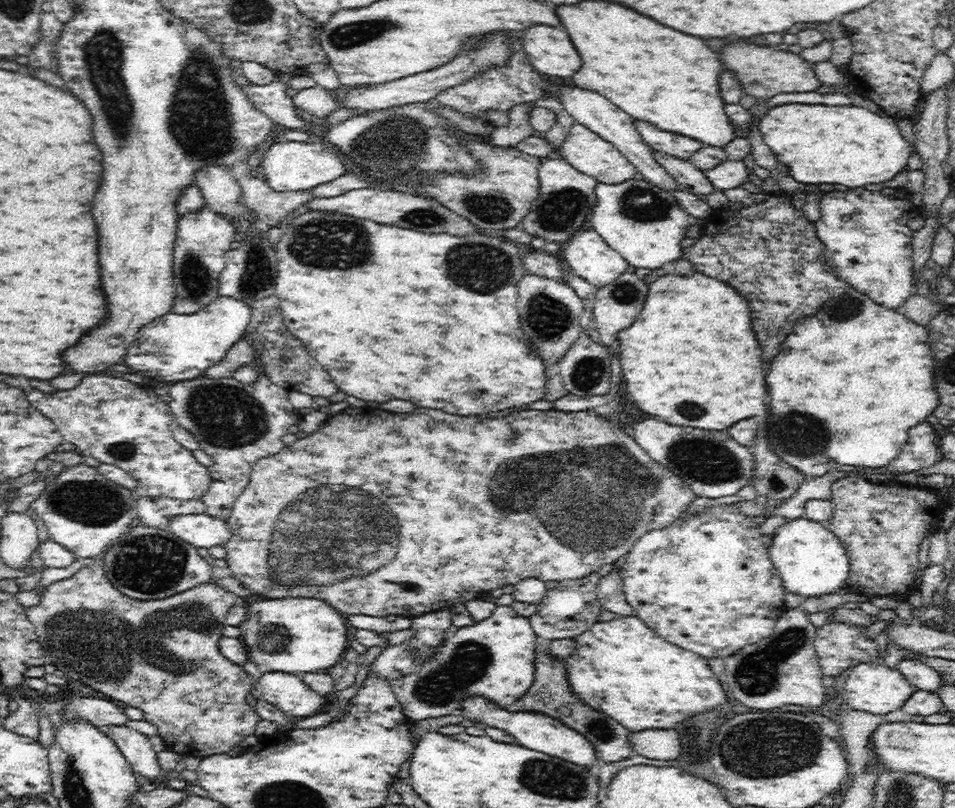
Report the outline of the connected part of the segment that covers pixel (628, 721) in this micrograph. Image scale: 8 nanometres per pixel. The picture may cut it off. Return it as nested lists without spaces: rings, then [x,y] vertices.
[[[636,615],[611,621],[596,621],[586,632],[575,636],[576,650],[564,661],[573,693],[590,708],[606,712],[630,733],[647,729],[674,729],[674,724],[726,702],[707,658],[664,640]]]

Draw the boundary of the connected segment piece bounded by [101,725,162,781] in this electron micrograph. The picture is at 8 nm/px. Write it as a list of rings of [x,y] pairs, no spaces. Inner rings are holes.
[[[128,725],[101,728],[101,731],[118,745],[120,753],[126,757],[136,775],[152,781],[160,778],[162,772],[157,752],[153,750],[148,737]]]

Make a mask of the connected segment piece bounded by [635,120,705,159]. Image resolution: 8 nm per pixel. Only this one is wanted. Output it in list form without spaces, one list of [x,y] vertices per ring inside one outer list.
[[[635,120],[635,125],[651,149],[676,158],[689,159],[692,154],[705,145],[694,138],[658,130],[658,128],[650,126],[650,122],[638,122],[638,120]]]

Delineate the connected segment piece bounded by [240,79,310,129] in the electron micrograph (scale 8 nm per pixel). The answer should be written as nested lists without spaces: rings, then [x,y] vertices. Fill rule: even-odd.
[[[273,79],[265,85],[240,87],[255,109],[266,114],[275,124],[283,124],[290,129],[309,129],[309,123],[296,114],[293,98],[286,93],[288,83]]]

